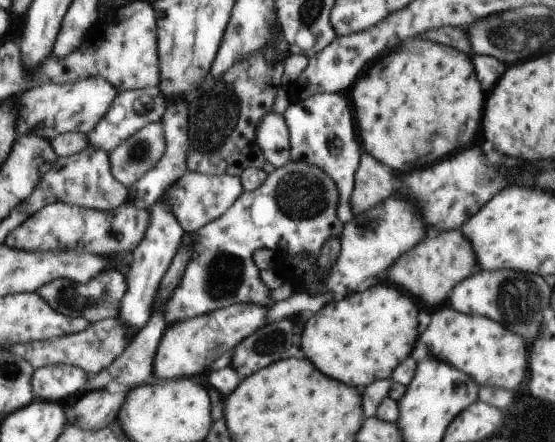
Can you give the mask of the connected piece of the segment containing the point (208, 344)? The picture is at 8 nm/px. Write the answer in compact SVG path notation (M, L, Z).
M233 304L170 325L164 331L157 346L152 366L154 368L153 380L172 380L189 378L189 376L202 373L208 374L212 364L224 352L238 346L245 338L264 325L268 310L269 308L254 306L254 304Z

